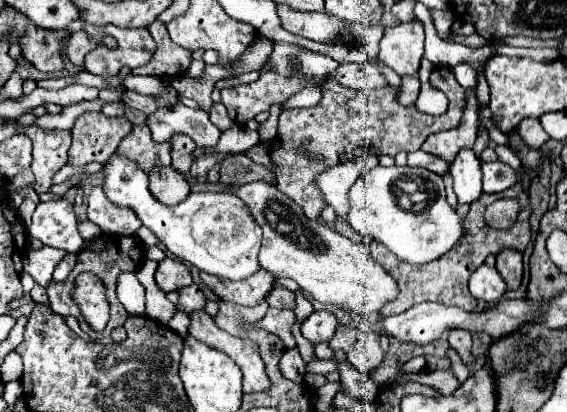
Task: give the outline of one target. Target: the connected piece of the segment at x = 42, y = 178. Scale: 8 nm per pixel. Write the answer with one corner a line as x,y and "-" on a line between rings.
31,112
23,114
19,120
19,126
23,128
23,134
33,140
33,164
31,170
37,178
35,192
51,192
53,176
67,164
67,150
71,146
71,132
65,130
53,130
45,132
35,126
35,116

